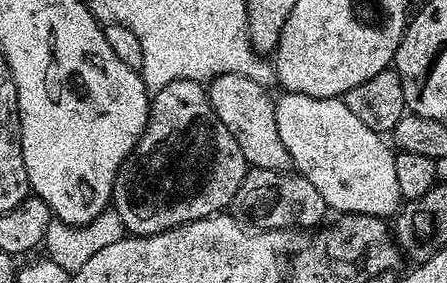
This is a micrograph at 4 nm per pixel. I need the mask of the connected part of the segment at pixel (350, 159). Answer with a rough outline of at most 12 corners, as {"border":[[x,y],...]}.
{"border":[[284,92],[278,138],[336,214],[395,217],[389,141],[343,99]]}

